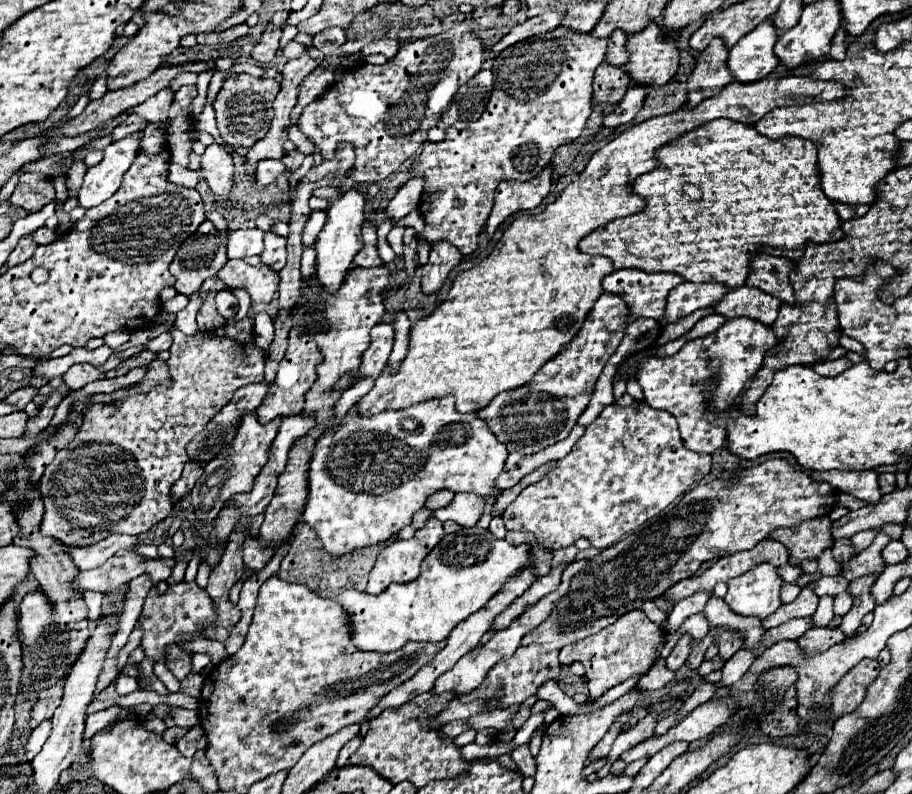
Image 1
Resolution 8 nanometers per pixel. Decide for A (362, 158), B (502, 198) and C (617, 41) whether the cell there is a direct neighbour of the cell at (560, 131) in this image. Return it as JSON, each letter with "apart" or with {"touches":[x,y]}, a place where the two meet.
{"A":{"touches":[418,151]},"B":{"touches":[510,179]},"C":{"touches":[607,48]}}

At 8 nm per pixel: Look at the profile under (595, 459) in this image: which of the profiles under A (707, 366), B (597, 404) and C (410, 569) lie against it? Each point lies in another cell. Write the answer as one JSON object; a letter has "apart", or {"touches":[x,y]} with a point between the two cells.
{"A":{"touches":[677,428]},"B":{"touches":[597,415]},"C":"apart"}

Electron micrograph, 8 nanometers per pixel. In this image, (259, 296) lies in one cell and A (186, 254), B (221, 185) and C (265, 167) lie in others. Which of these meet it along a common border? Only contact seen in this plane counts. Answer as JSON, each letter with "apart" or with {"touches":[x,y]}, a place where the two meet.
{"A":{"touches":[221,267]},"B":"apart","C":"apart"}

